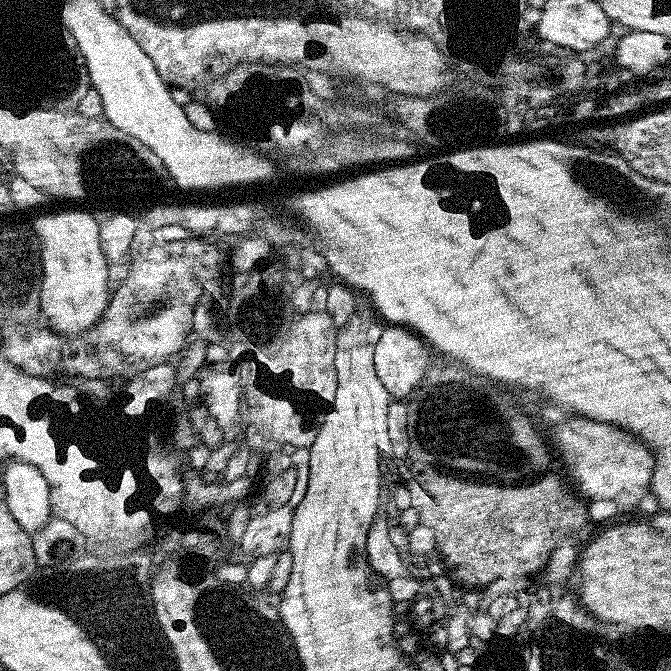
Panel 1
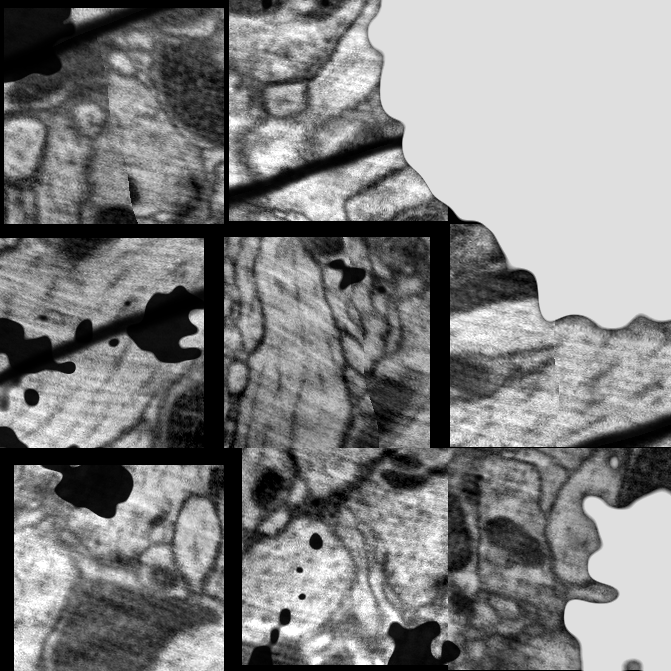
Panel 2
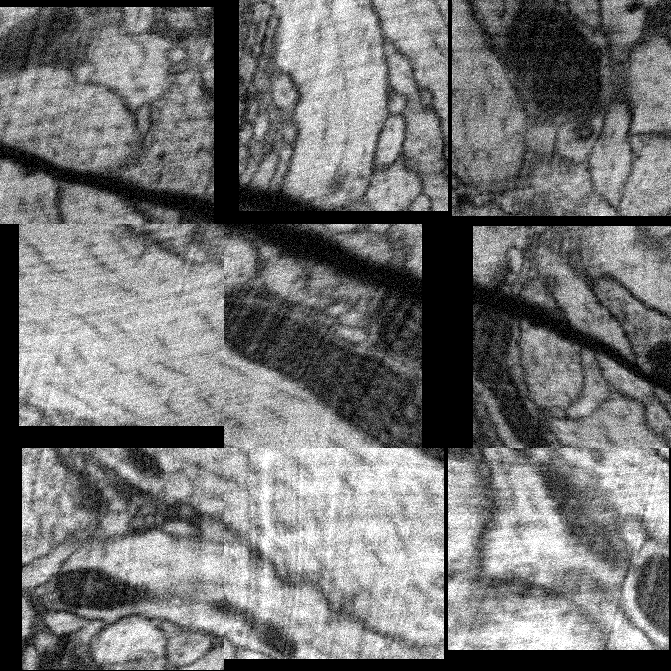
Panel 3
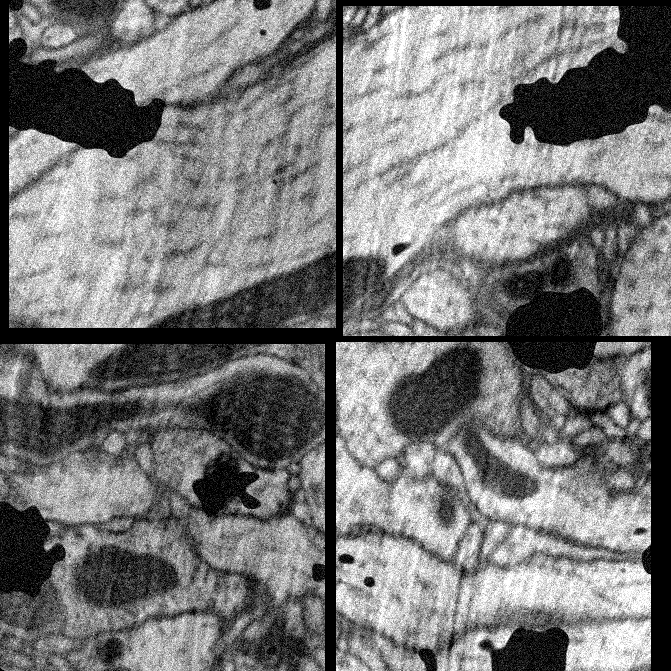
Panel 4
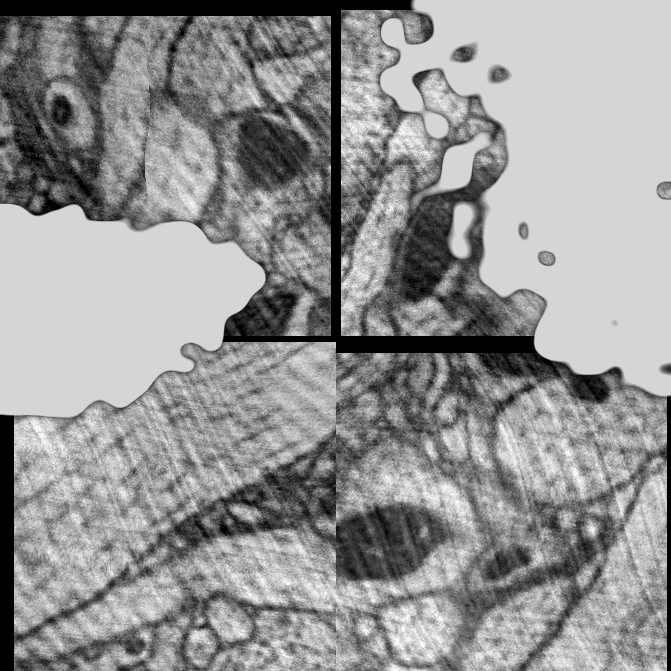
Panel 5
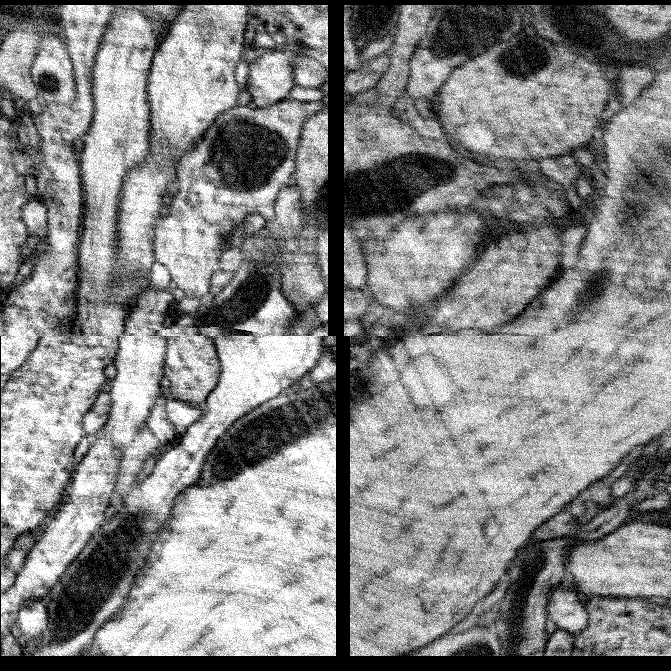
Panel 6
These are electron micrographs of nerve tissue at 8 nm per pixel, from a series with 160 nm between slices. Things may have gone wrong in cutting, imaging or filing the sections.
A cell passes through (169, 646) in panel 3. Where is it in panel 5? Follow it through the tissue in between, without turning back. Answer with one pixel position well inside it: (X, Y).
(201, 645)

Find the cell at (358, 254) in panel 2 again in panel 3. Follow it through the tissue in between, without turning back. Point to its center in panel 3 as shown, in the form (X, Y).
(390, 192)

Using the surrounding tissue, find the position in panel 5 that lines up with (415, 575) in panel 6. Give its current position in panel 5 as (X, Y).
(51, 552)

